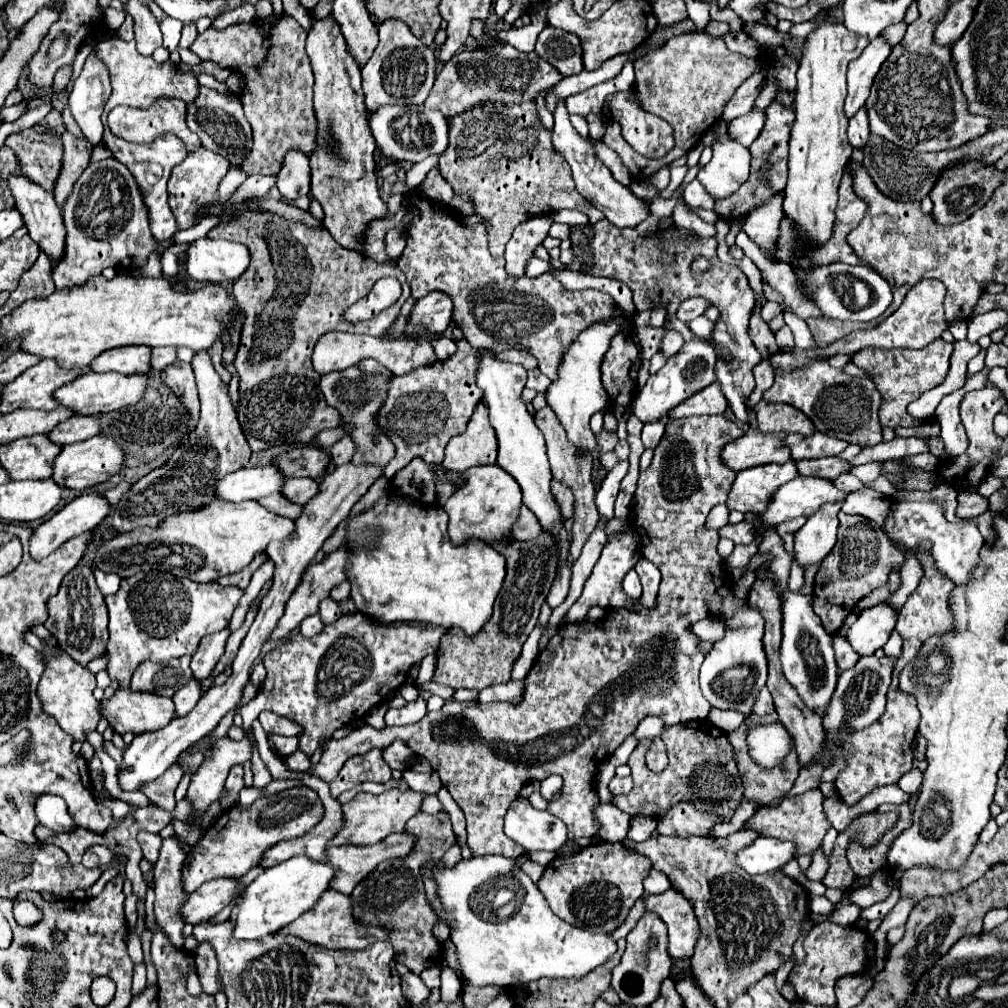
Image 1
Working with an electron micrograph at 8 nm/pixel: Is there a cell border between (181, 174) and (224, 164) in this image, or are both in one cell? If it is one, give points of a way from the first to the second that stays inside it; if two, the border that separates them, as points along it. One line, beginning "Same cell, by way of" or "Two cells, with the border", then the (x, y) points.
Same cell, by way of (201, 165)

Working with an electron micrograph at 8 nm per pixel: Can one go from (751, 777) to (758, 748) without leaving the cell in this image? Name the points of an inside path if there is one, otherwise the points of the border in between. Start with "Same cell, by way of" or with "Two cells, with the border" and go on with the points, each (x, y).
Two cells, with the border (750, 724), (746, 731), (748, 753), (752, 761), (761, 768), (767, 770), (774, 769), (774, 767), (783, 763), (784, 759), (795, 750)

